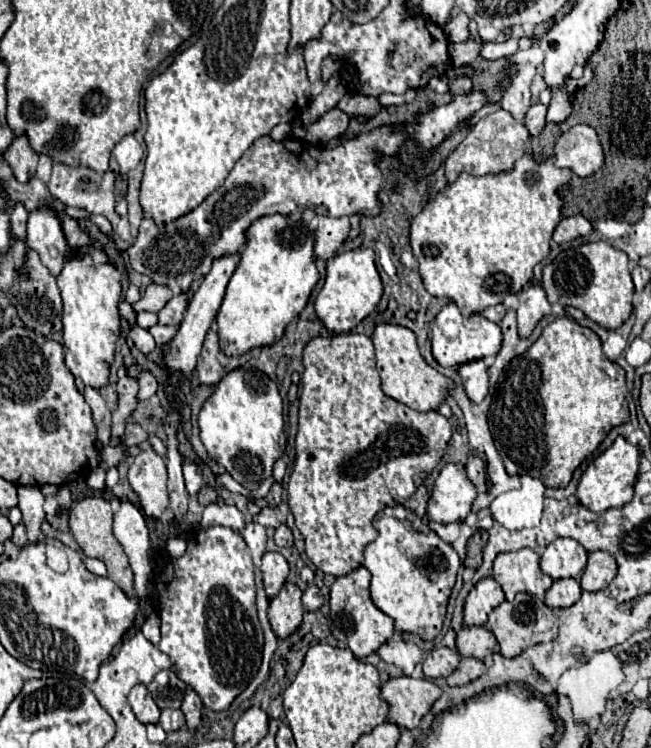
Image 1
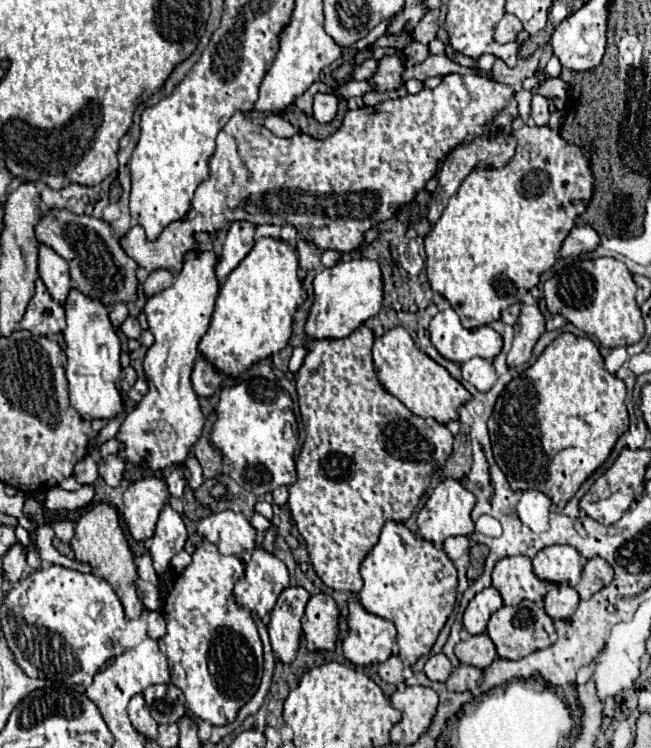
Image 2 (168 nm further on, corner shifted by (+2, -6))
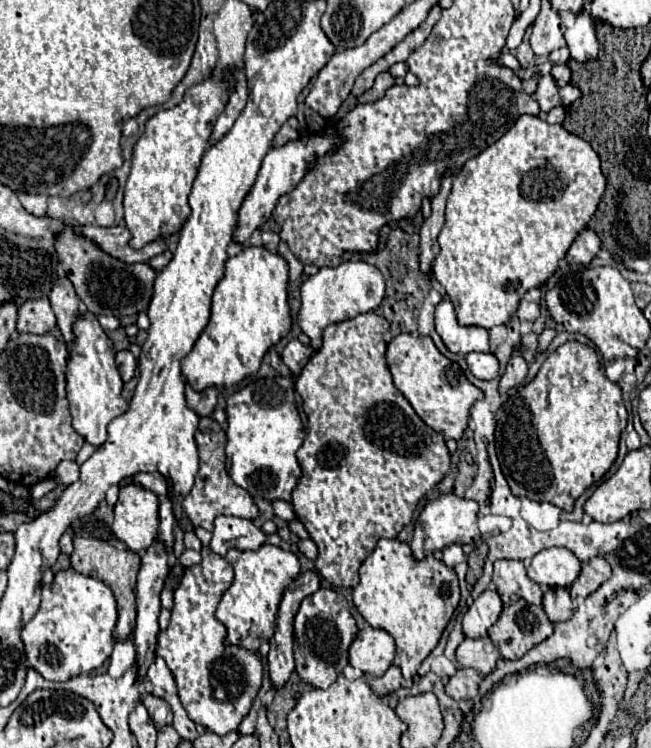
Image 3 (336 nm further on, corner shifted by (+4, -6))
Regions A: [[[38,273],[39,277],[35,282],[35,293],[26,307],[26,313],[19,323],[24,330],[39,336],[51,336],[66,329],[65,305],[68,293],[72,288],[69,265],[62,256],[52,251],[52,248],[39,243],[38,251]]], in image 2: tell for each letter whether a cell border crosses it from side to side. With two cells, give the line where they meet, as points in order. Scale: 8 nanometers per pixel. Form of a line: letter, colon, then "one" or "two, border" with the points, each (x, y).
A: two, border (39, 277), (49, 295), (62, 305)

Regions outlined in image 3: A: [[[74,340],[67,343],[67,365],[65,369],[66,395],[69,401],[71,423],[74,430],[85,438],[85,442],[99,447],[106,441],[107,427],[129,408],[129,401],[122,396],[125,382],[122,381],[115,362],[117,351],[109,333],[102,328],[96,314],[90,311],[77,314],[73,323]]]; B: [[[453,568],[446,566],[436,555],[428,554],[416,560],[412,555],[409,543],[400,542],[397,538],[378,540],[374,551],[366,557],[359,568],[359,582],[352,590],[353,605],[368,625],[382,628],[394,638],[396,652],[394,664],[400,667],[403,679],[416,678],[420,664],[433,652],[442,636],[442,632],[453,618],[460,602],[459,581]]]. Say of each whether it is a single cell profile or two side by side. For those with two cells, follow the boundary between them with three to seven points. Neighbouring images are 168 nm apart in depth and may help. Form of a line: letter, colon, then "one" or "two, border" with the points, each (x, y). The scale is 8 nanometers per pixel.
A: one
B: one

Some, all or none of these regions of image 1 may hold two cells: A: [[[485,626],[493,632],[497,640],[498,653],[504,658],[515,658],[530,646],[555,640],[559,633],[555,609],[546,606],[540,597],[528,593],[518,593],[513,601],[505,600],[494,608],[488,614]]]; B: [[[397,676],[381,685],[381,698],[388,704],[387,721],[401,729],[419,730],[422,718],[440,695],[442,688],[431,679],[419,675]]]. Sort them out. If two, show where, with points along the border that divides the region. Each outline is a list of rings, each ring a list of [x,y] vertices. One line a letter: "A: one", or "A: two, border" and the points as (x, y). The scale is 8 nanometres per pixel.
A: one
B: one

